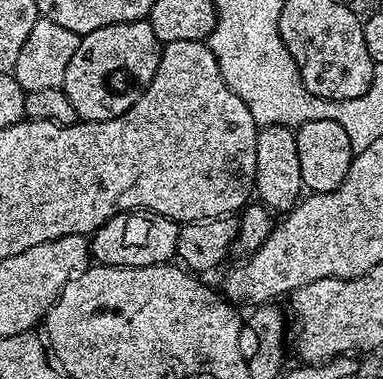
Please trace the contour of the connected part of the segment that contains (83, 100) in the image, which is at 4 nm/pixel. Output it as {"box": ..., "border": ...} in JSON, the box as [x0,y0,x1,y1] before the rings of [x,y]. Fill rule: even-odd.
{"box":[62,19,161,121],"border":[[[150,19],[101,26],[101,30],[88,32],[80,39],[73,59],[65,66],[62,90],[84,121],[112,120],[123,110],[120,105],[111,104],[111,79],[120,72],[138,86],[145,86],[157,70],[160,51],[161,45],[153,34]]]}

